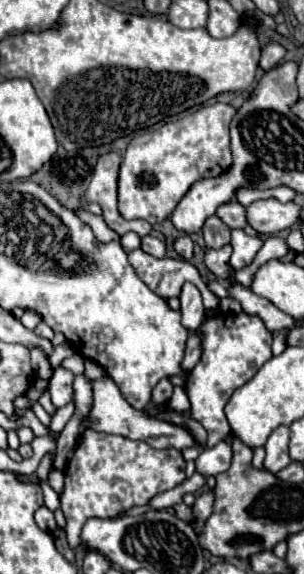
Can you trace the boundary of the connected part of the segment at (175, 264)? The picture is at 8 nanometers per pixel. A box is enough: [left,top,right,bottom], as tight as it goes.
[129,249,220,309]

